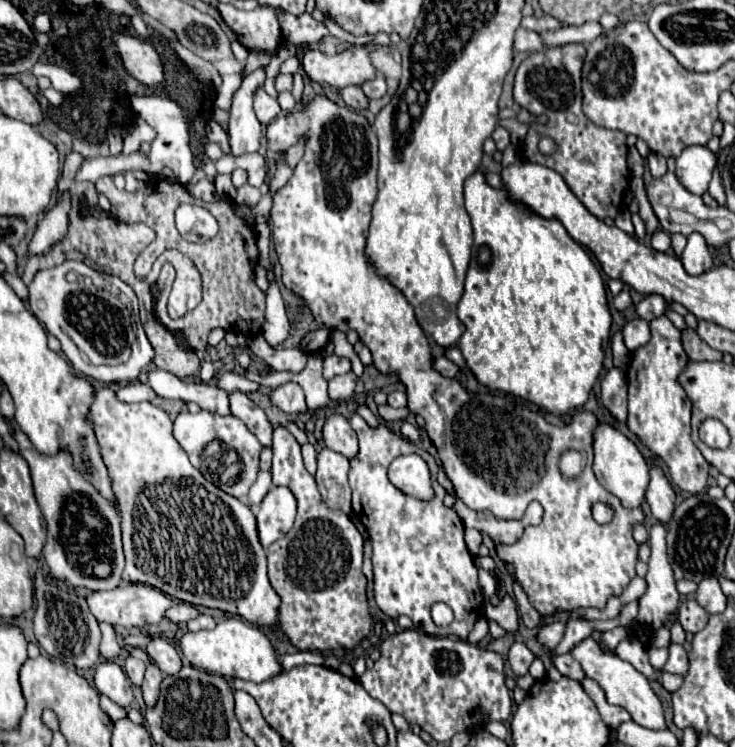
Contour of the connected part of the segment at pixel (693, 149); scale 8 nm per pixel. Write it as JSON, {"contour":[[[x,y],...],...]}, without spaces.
{"contour":[[[687,146],[677,158],[677,180],[693,194],[707,192],[715,170],[715,154],[707,146]]]}

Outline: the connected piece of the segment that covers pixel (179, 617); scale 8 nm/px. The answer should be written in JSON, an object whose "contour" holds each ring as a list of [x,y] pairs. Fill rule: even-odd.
{"contour":[[[179,600],[177,606],[173,606],[173,610],[168,610],[165,615],[166,618],[176,624],[187,624],[189,620],[199,618],[199,616],[201,616],[201,612],[193,604],[183,602],[183,600]]]}

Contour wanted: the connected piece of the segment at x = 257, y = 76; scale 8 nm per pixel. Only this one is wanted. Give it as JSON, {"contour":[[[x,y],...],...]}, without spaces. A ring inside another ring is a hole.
{"contour":[[[263,68],[247,74],[241,86],[233,94],[233,106],[229,112],[229,156],[237,158],[243,154],[251,154],[259,150],[261,142],[261,124],[253,112],[253,94],[263,84],[265,74]]]}

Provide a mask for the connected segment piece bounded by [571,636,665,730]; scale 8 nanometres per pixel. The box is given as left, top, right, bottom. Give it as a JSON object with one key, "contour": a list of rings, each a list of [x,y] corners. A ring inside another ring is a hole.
{"contour":[[[585,638],[581,640],[573,650],[571,650],[571,656],[581,664],[583,672],[587,678],[595,680],[603,690],[605,690],[605,696],[607,696],[607,702],[609,704],[615,704],[615,706],[621,706],[625,708],[631,718],[645,726],[645,728],[651,728],[651,730],[665,730],[665,720],[663,720],[663,708],[661,708],[661,702],[659,698],[655,696],[655,692],[651,690],[649,686],[649,680],[629,662],[621,660],[617,654],[609,654],[605,652],[599,642],[595,638]]]}

